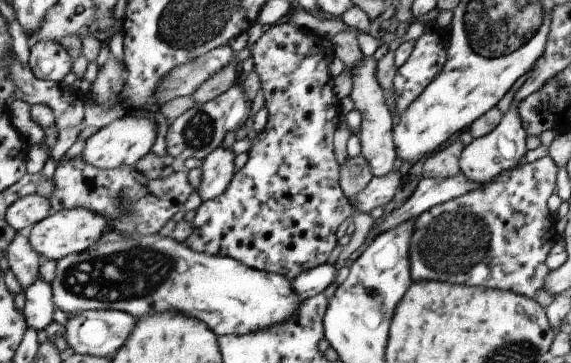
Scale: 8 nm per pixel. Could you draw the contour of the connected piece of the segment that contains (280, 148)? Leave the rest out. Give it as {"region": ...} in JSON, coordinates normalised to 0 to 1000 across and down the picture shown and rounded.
{"region":[[[489,63],[469,77],[438,132],[438,146],[445,168],[443,190],[450,193],[459,229],[464,278],[462,289],[469,303],[468,339],[464,353],[443,383],[440,408],[433,419],[436,433],[434,444],[415,471],[412,488],[408,488],[408,499],[401,504],[398,526],[391,526],[391,537],[384,537],[384,543],[377,543],[377,548],[357,551],[343,579],[343,590],[336,609],[338,634],[326,656],[324,669],[342,691],[363,697],[363,702],[408,708],[408,713],[422,719],[422,725],[429,725],[429,730],[443,741],[464,744],[515,769],[534,747],[546,744],[550,736],[566,730],[585,711],[594,686],[587,642],[590,642],[594,620],[606,603],[611,603],[615,587],[620,587],[616,562],[609,540],[604,537],[602,518],[594,510],[594,488],[597,488],[594,471],[597,471],[597,460],[594,460],[594,449],[590,449],[587,394],[583,394],[587,361],[590,361],[590,350],[594,350],[594,339],[601,328],[601,322],[594,317],[594,289],[597,289],[597,278],[594,267],[590,267],[587,237],[581,231],[583,218],[580,215],[580,201],[576,201],[576,179],[580,179],[583,157],[590,152],[581,107],[566,107],[566,102],[553,99],[527,77],[520,80],[520,74],[513,74],[510,63]]]}

